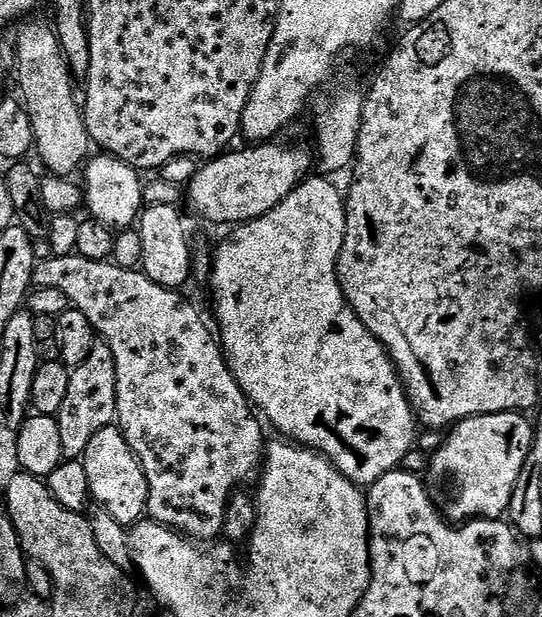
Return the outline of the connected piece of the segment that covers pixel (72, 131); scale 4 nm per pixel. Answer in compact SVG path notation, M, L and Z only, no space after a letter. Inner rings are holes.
M24 21L19 24L20 32L16 35L16 83L20 86L20 95L19 98L22 100L22 106L25 111L28 113L28 118L32 120L32 137L34 140L34 151L35 154L40 154L40 159L49 167L47 169L53 176L63 176L63 177L72 177L76 171L79 172L81 168L85 166L86 160L89 158L90 152L88 152L88 147L90 148L90 140L88 137L88 130L84 124L84 113L81 107L81 104L78 102L77 96L76 99L72 96L72 82L74 82L74 77L70 73L68 68L68 63L64 58L63 53L60 51L59 41L56 38L55 30L51 26L48 27L44 23L28 23L32 21Z

